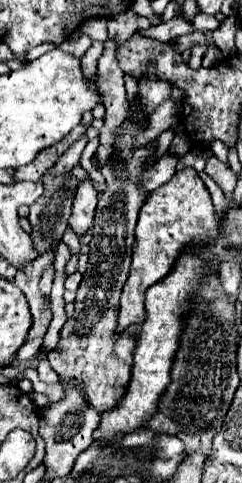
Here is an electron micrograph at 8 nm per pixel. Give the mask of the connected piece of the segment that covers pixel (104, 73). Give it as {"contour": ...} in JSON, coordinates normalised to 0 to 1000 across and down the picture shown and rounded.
{"contour":[[[434,85],[434,106],[401,130],[401,176],[426,193],[426,217],[442,226],[434,263],[417,267],[409,308],[401,308],[401,325],[409,325],[417,342],[442,337],[450,321],[467,313],[475,275],[500,263],[500,255],[525,246],[517,238],[533,230],[508,155],[517,151],[500,147],[500,139],[483,135],[483,122],[475,122],[475,89]]]}

